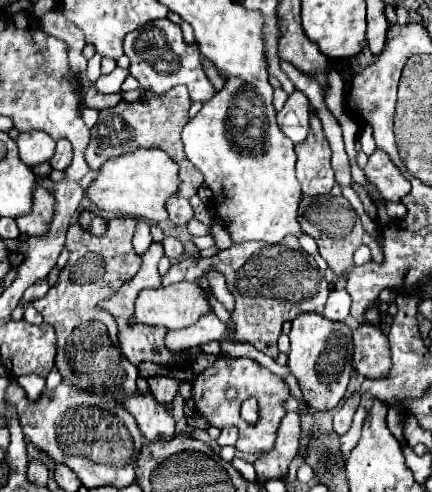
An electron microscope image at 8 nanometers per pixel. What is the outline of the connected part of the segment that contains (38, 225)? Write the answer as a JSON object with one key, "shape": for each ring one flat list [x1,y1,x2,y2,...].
{"shape":[[39,186,37,194,35,194,33,210,25,218,17,218,19,230,27,236,43,238,45,234,49,234,51,220,53,220,53,210,55,210,55,198,45,188]]}

